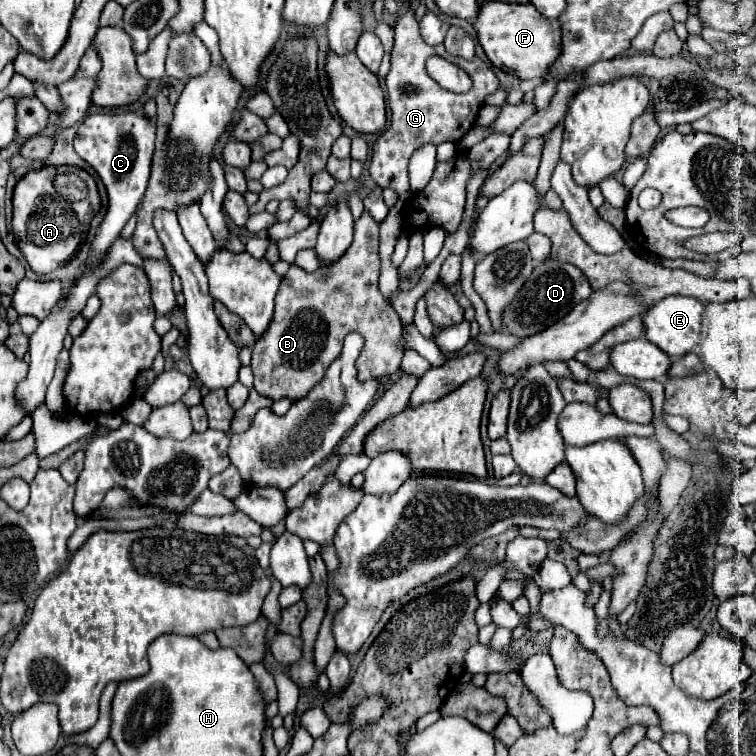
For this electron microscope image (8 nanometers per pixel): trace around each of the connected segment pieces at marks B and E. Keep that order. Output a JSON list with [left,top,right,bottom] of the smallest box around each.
[[252,210,404,400],[642,296,704,360]]

